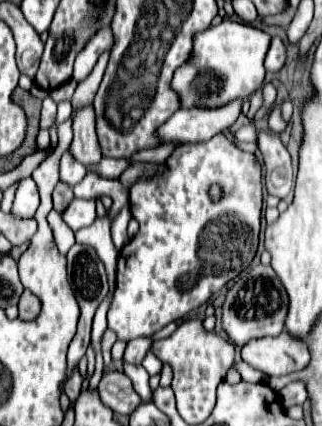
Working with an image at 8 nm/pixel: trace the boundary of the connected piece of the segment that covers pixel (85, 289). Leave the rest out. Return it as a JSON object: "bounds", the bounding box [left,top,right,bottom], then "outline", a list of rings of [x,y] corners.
{"bounds":[66,244,108,376],"outline":[[[74,244],[68,254],[66,254],[66,262],[68,262],[68,282],[72,286],[72,292],[80,304],[80,320],[78,320],[78,330],[76,336],[70,342],[68,348],[68,376],[72,372],[72,368],[78,364],[78,360],[86,354],[86,348],[90,344],[90,326],[92,326],[92,318],[96,308],[102,304],[102,300],[108,294],[108,282],[106,282],[106,270],[104,264],[100,262],[100,258],[96,256],[96,252],[90,246],[84,244]]]}

